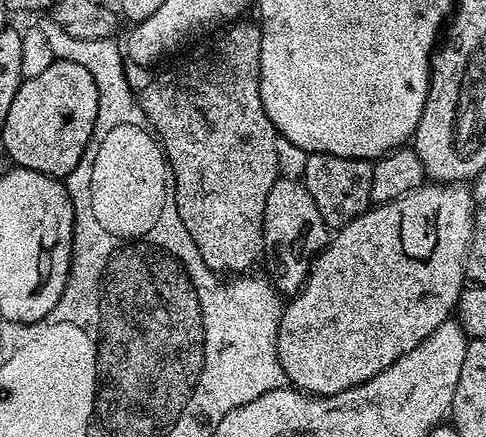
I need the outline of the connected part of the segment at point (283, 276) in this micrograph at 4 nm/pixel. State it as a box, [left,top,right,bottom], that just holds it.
[264,176,328,296]

